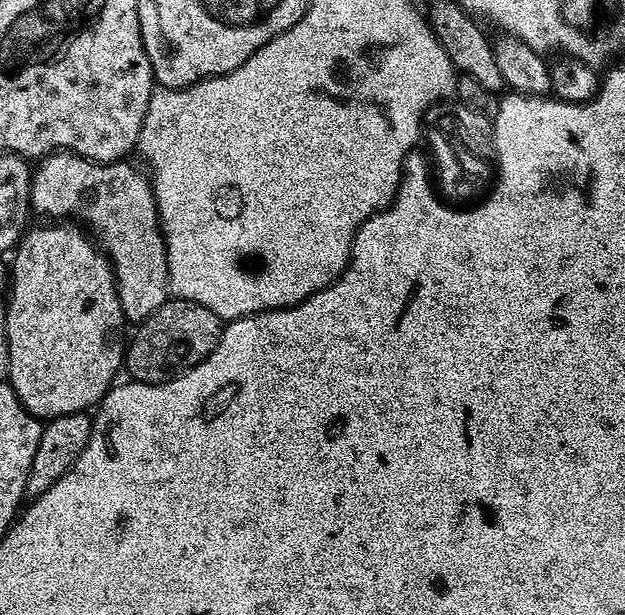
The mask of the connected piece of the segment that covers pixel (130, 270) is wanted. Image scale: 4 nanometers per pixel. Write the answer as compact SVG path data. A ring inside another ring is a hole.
M54 152L45 155L36 163L29 180L29 204L34 215L42 214L45 220L76 220L91 235L97 243L102 254L108 257L109 263L113 265L113 279L117 282L117 295L121 310L125 313L130 323L140 324L147 321L162 304L169 301L171 291L169 288L169 265L167 264L167 252L165 251L165 236L161 233L161 216L157 212L157 201L153 195L153 184L150 175L144 169L136 170L132 161L122 160L120 162L91 162L87 158L80 158L78 154L68 152Z

